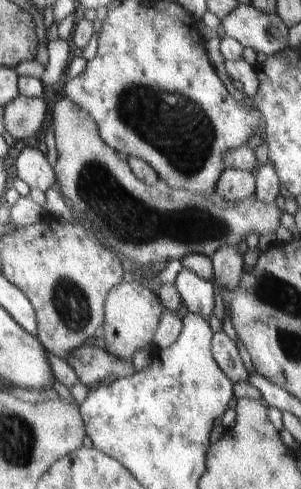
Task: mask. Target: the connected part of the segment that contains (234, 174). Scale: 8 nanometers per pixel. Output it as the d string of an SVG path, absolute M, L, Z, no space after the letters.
M229 168L222 174L215 192L227 201L246 201L255 194L255 176L243 169Z

